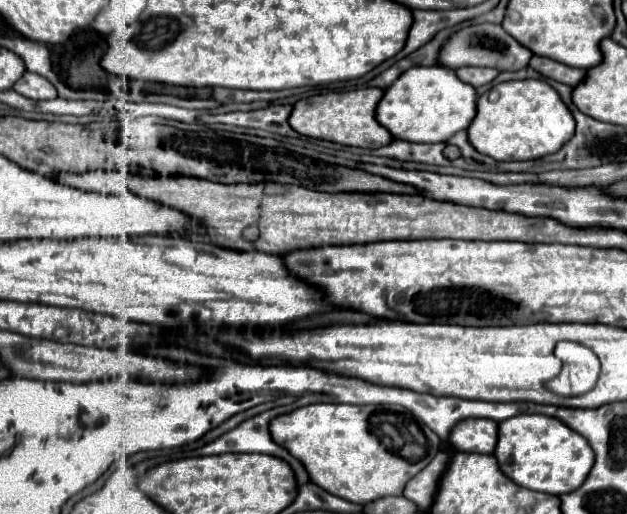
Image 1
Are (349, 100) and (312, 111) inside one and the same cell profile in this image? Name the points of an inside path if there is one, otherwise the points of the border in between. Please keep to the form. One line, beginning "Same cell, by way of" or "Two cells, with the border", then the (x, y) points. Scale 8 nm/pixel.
Same cell, by way of (325, 104)

